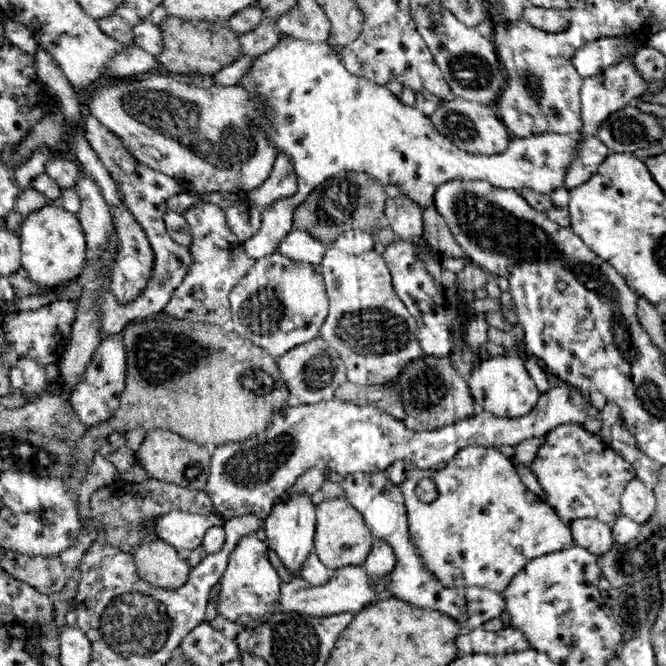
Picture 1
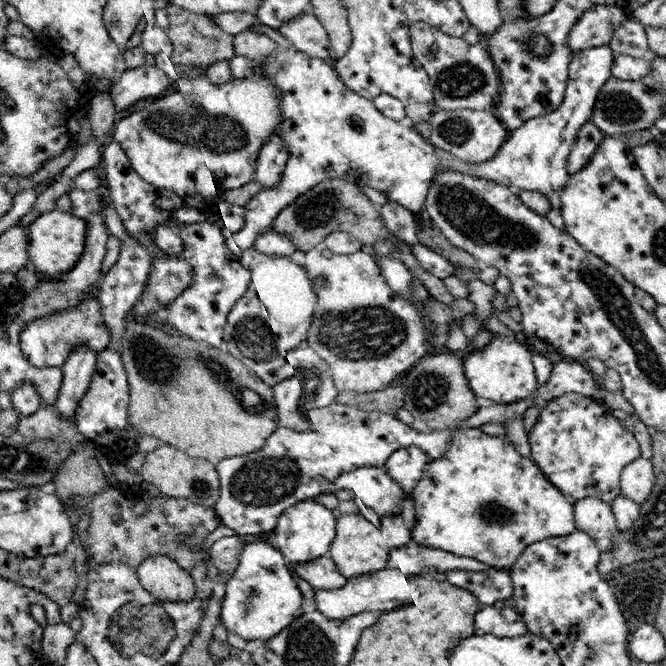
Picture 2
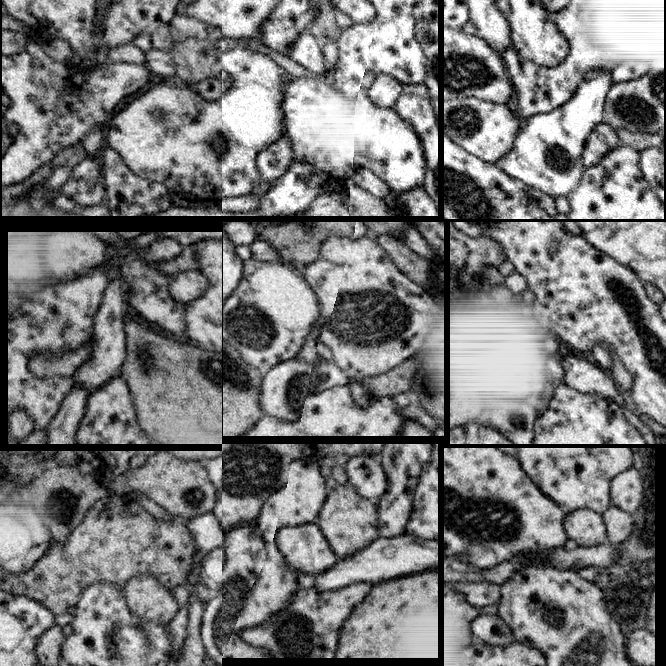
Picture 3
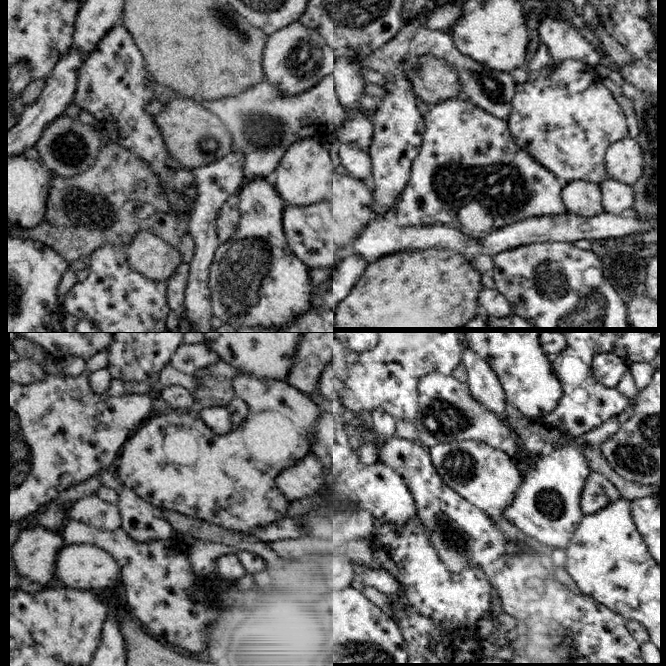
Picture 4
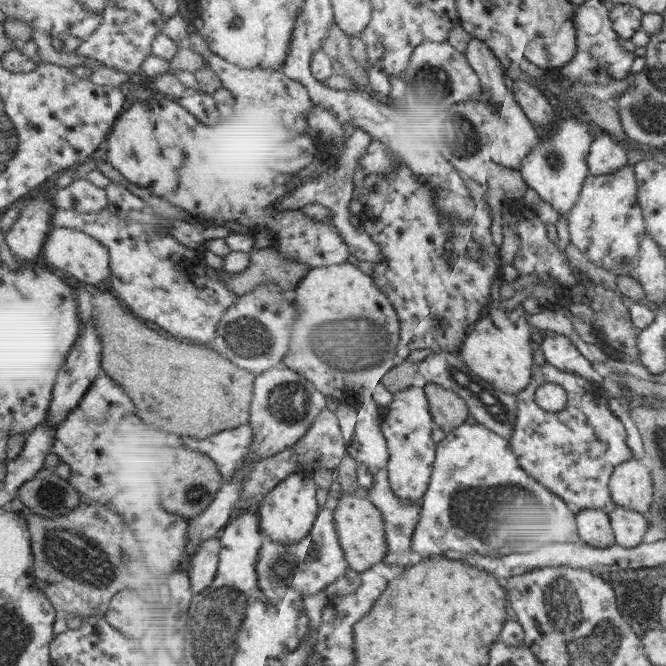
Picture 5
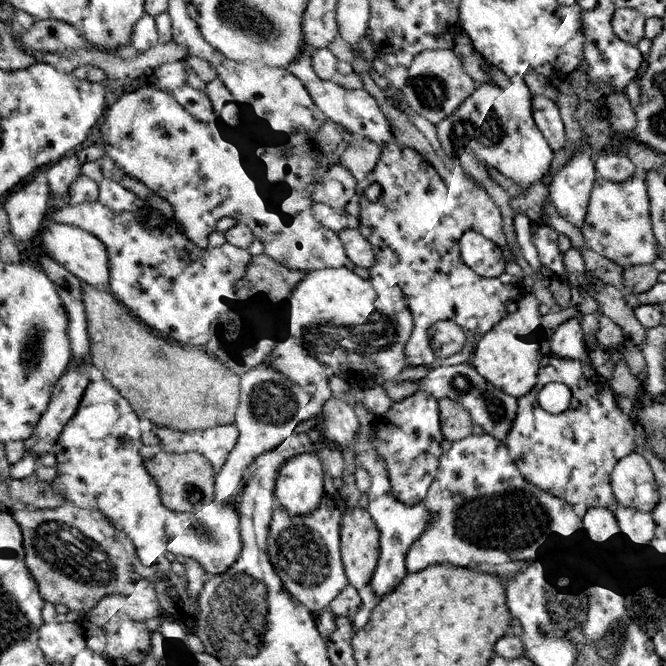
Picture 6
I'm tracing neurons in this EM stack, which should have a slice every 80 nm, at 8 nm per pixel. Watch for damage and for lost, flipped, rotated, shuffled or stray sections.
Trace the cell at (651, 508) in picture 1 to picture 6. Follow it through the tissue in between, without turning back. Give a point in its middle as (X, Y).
(634, 483)

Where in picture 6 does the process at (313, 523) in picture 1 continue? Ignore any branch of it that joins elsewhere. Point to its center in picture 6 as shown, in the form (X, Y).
(301, 484)

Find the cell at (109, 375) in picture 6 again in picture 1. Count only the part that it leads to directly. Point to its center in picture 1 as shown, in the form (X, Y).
(191, 378)

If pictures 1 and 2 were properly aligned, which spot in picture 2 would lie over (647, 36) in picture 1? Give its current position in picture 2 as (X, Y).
(632, 6)

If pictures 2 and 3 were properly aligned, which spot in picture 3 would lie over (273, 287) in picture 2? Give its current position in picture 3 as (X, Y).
(277, 294)

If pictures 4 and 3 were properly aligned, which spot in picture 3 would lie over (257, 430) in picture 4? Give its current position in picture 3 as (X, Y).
(238, 104)

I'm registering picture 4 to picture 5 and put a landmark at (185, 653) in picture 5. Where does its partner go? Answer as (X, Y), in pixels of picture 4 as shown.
(205, 303)

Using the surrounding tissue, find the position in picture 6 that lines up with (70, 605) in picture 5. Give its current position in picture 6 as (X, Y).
(59, 597)

